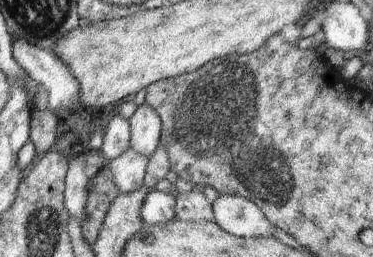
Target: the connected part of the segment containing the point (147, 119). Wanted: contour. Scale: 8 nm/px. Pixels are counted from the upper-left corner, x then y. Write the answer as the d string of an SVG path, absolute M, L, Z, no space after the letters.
M144 103L128 119L128 124L131 133L131 148L150 159L154 155L154 151L158 149L161 137L160 117L148 103Z

